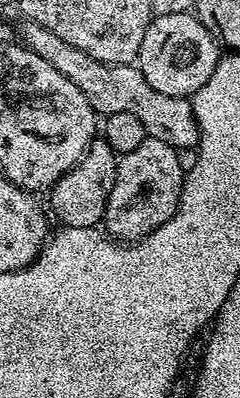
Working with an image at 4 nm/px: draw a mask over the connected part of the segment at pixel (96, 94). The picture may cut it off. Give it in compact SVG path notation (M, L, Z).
M23 19L21 23L16 28L17 35L18 32L22 35L21 43L40 54L40 58L44 58L48 66L60 70L60 74L64 74L64 78L68 78L68 82L72 82L72 86L76 86L76 90L80 90L80 94L88 98L95 113L103 117L125 112L132 114L144 126L149 139L164 142L176 150L193 149L197 145L198 120L194 116L193 103L187 97L160 94L160 90L148 86L148 78L144 78L142 71L134 64L100 62L84 54L84 50L76 50L76 46L68 46L64 38L52 34L52 30L48 30L48 26L40 26L40 22Z

